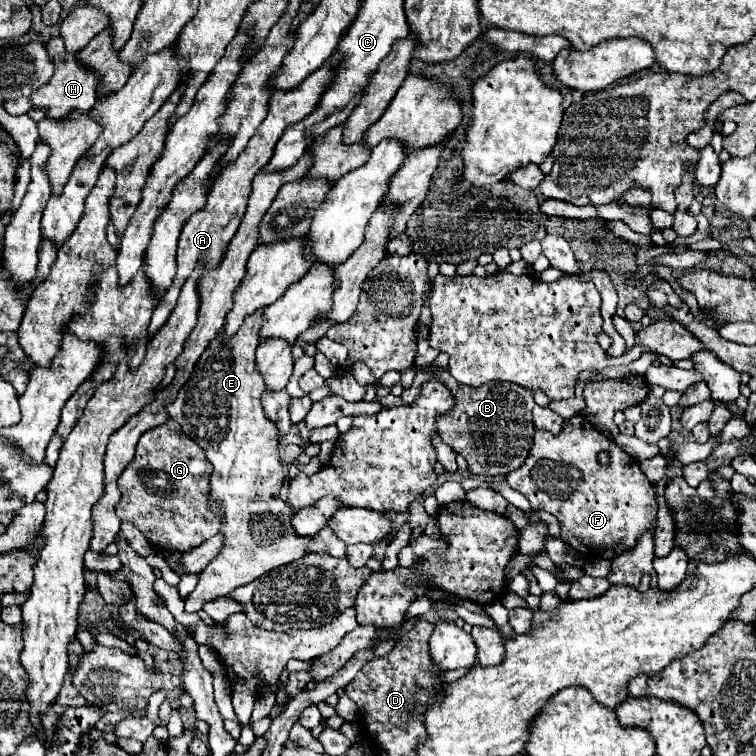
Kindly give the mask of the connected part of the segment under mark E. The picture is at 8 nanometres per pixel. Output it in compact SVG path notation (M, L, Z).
M262 310L248 316L242 322L240 330L230 340L222 340L222 336L218 334L214 342L198 358L194 372L188 378L188 382L180 388L178 398L166 406L170 418L182 426L184 434L190 436L194 442L198 442L200 448L206 450L206 456L214 466L210 474L210 506L222 508L220 534L224 536L224 546L220 554L198 574L198 584L194 592L186 596L186 602L184 602L186 612L200 612L208 600L214 600L218 596L230 596L236 588L250 584L262 574L282 564L300 560L306 554L308 542L310 542L310 538L300 538L294 534L290 526L290 516L294 510L278 496L286 478L284 466L278 456L278 430L262 410L260 396L264 392L264 380L256 370L256 362L254 362L254 352L260 344L258 340L260 312Z

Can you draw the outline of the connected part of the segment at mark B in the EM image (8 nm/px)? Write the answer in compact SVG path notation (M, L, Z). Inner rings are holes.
M442 370L442 380L456 396L456 408L438 420L440 438L468 462L472 474L506 476L516 470L532 448L534 422L532 408L536 406L530 390L504 380L492 380L478 388L458 384L448 370Z

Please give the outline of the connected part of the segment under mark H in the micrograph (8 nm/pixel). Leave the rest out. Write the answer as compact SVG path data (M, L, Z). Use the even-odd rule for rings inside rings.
M60 36L52 38L46 44L46 50L50 52L50 58L54 62L54 76L50 78L48 84L38 88L38 92L34 92L34 96L30 96L32 106L34 108L46 108L50 120L64 120L72 110L88 112L90 108L94 108L94 104L96 104L96 94L94 92L96 92L98 78L90 70L80 68L80 64L76 62L76 56L64 50L64 42L62 42Z

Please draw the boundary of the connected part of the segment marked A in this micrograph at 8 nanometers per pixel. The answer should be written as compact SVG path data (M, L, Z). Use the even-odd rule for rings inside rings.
M324 62L316 72L312 72L300 86L296 86L290 92L274 92L274 96L270 98L268 104L268 114L262 120L262 124L258 126L256 134L250 138L250 142L246 144L246 148L240 152L240 156L230 162L220 176L214 180L214 188L210 188L210 196L206 200L206 208L202 208L202 212L194 212L194 216L190 216L190 220L186 220L180 240L178 240L178 256L176 256L176 276L172 286L168 288L168 292L162 296L162 300L158 302L158 308L152 314L152 324L148 328L148 338L154 338L154 332L158 332L158 328L162 328L162 324L166 324L170 312L176 306L178 294L182 284L186 282L186 278L192 274L192 270L198 266L198 262L202 262L202 274L212 272L214 268L218 268L218 264L222 262L222 256L230 244L230 240L234 238L238 224L244 216L246 210L246 202L248 202L248 194L250 194L250 184L252 178L258 174L258 170L262 166L268 164L274 146L278 142L278 138L282 136L284 128L292 122L302 120L306 114L310 114L316 104L318 104L318 96L324 92L324 86L330 80L330 64Z

